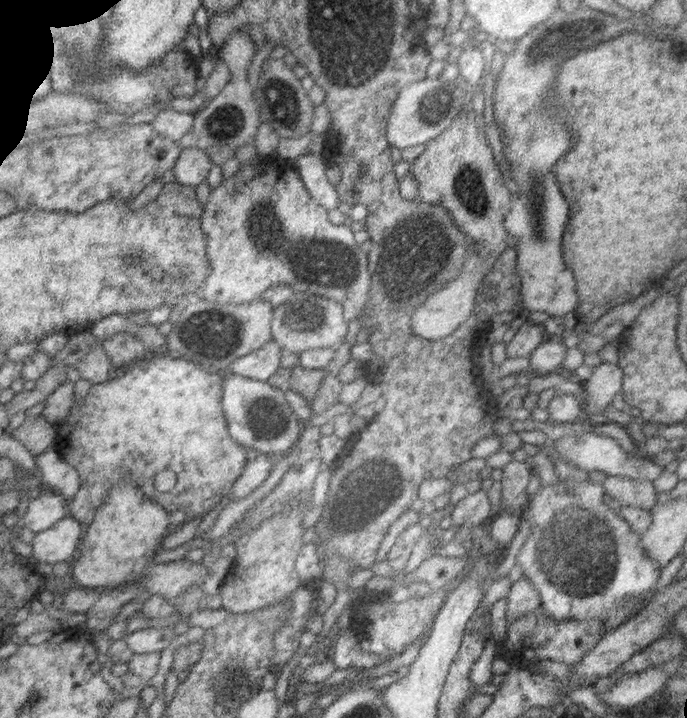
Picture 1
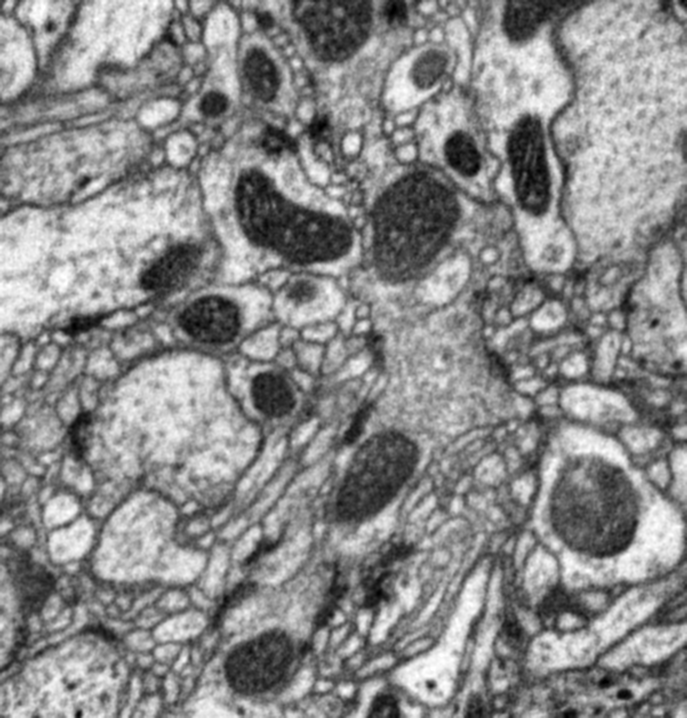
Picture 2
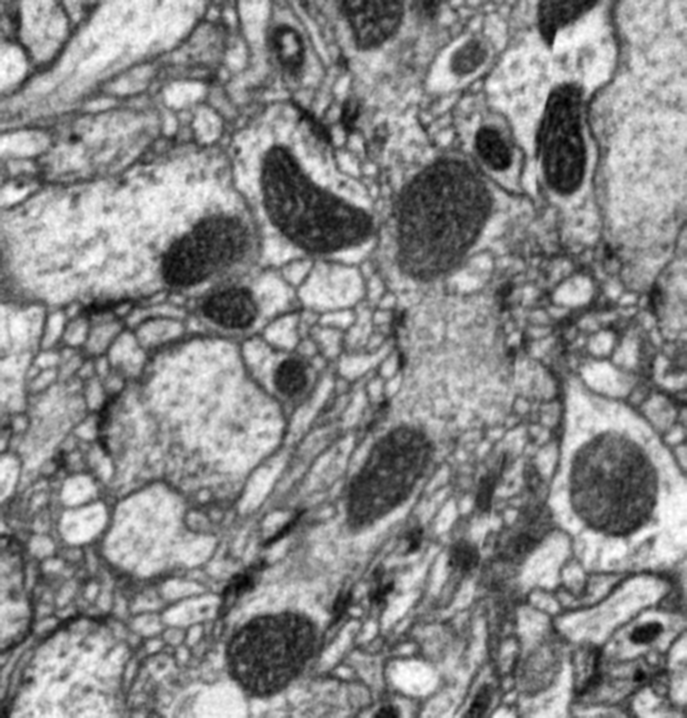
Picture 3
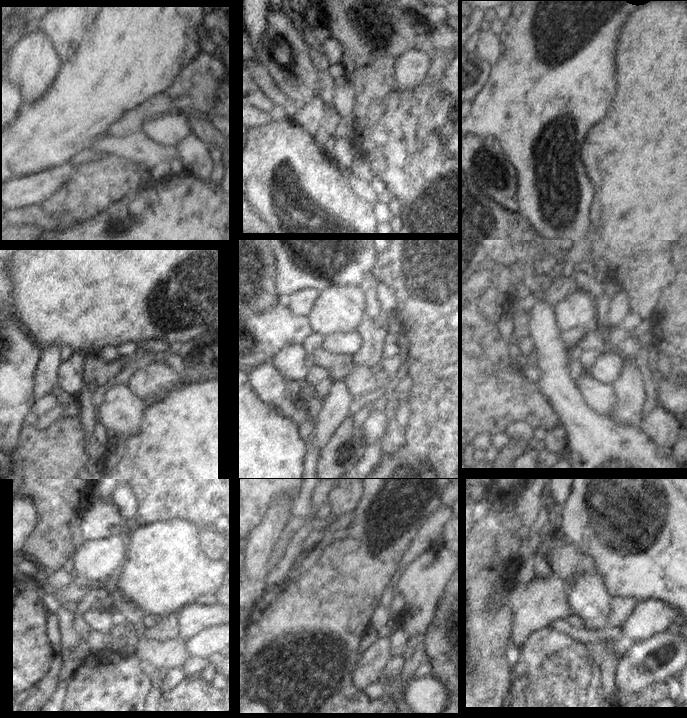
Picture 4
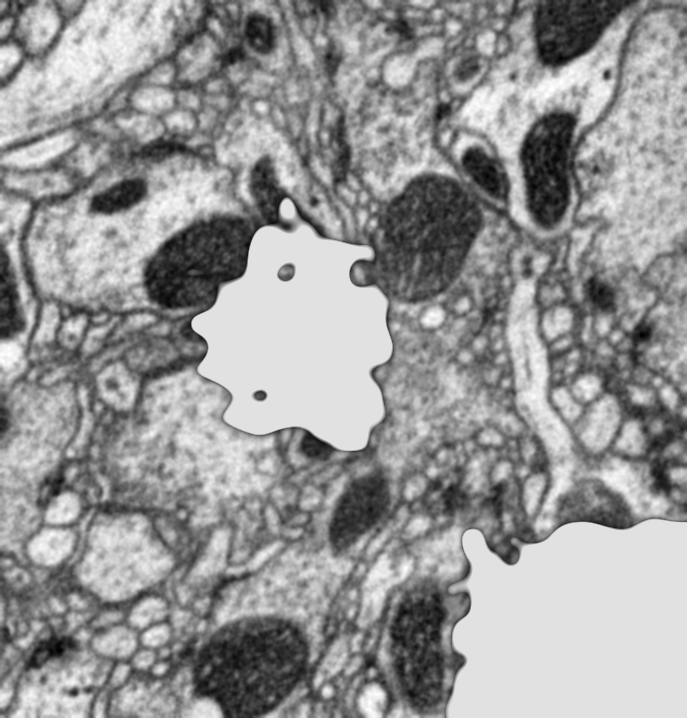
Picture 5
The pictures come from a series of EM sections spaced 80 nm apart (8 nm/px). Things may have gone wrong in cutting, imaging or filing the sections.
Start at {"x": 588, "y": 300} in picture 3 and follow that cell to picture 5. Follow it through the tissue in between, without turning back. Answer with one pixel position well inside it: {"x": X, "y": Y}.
{"x": 556, "y": 322}

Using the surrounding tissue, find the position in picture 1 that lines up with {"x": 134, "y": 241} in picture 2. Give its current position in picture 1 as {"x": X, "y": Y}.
{"x": 138, "y": 251}

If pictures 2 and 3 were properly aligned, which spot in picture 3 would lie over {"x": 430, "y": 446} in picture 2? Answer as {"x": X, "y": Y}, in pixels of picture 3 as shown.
{"x": 448, "y": 440}

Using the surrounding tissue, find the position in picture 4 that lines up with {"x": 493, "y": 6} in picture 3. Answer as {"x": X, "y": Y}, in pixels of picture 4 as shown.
{"x": 483, "y": 26}

